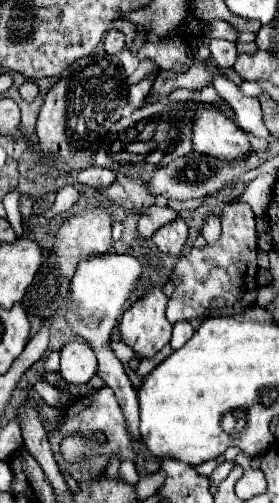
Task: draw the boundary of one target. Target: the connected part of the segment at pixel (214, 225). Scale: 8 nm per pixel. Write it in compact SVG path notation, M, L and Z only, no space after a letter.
M211 215L206 219L202 235L208 244L213 244L218 240L221 235L221 222L218 215Z

